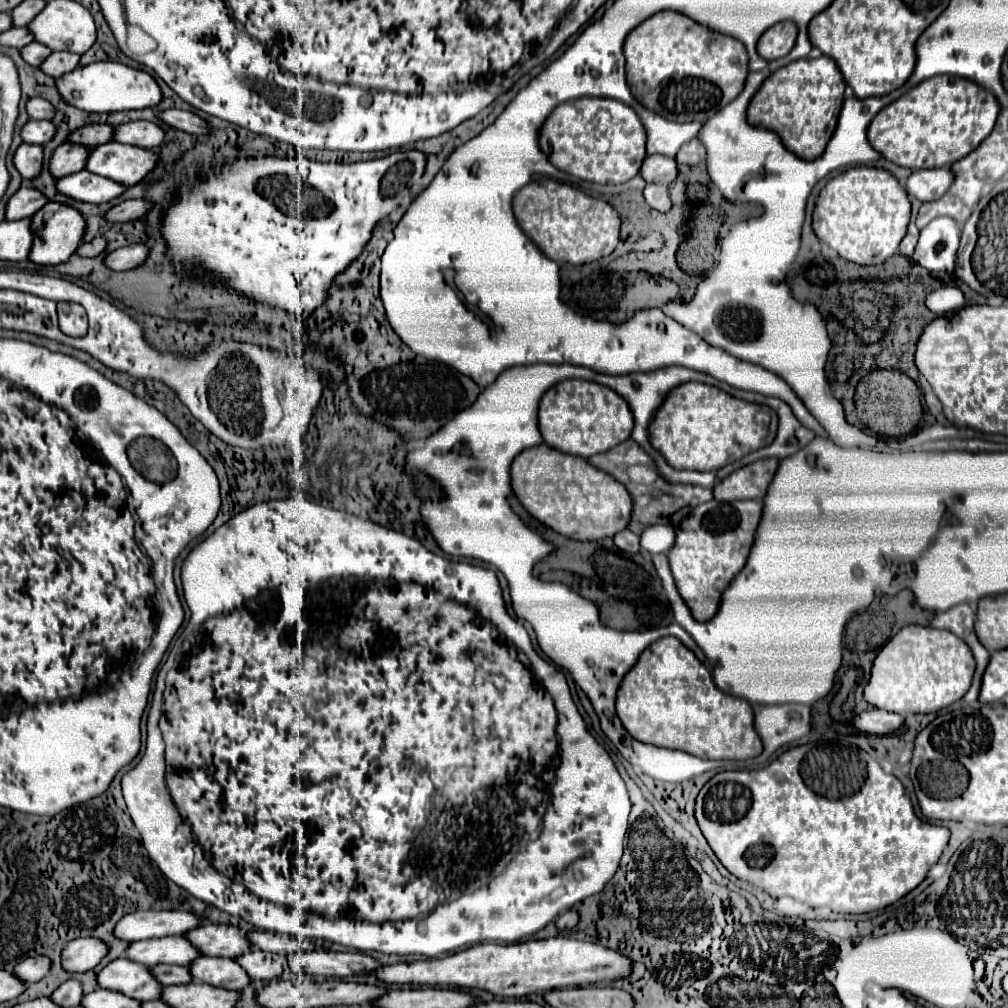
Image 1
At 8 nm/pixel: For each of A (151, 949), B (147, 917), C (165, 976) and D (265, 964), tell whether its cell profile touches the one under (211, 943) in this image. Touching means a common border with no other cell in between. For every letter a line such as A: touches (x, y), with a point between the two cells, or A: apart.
A: touches (191, 945)
B: touches (190, 929)
C: apart
D: touches (242, 953)

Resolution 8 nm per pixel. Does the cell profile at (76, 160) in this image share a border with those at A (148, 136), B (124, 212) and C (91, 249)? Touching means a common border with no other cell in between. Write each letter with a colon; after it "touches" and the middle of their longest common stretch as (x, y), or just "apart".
A: apart
B: apart
C: apart

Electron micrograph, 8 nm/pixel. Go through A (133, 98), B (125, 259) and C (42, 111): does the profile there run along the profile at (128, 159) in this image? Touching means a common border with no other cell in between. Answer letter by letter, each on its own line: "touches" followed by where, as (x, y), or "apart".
A: apart
B: apart
C: apart

